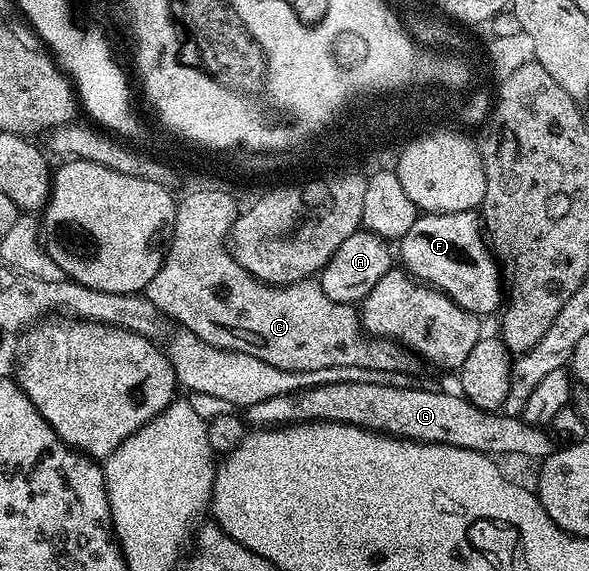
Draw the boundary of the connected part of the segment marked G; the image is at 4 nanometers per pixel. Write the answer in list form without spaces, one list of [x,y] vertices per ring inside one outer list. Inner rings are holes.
[[[327,384],[274,396],[248,406],[247,422],[253,428],[280,428],[299,422],[342,422],[395,438],[409,438],[412,442],[448,444],[490,456],[522,454],[525,458],[544,460],[555,449],[555,439],[548,429],[533,426],[524,417],[508,412],[480,410],[460,393],[440,394],[437,390],[379,387],[378,384]]]

